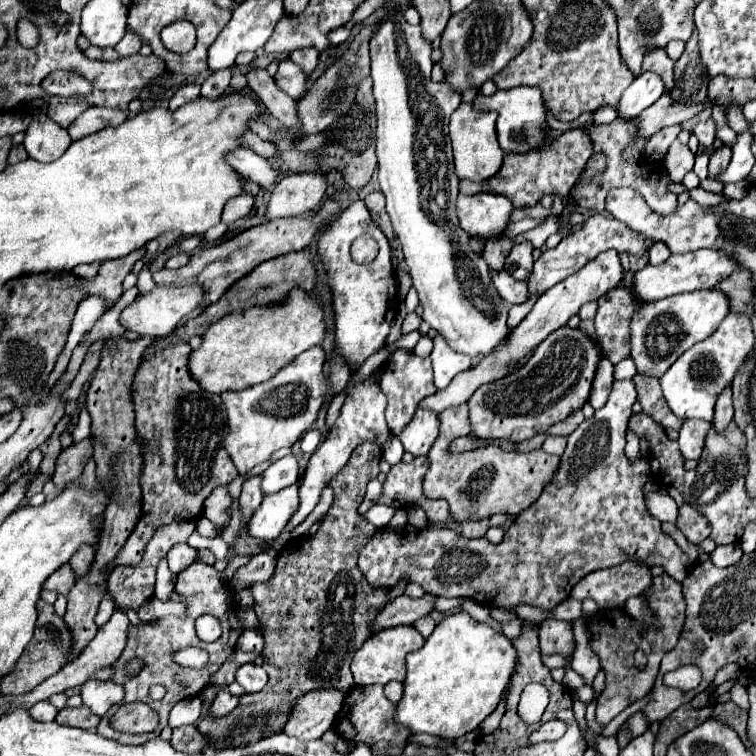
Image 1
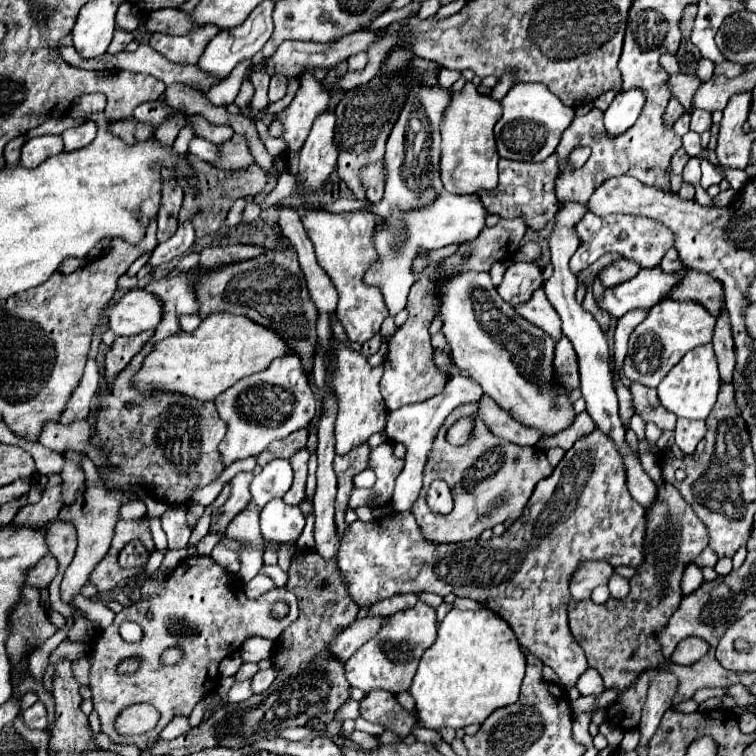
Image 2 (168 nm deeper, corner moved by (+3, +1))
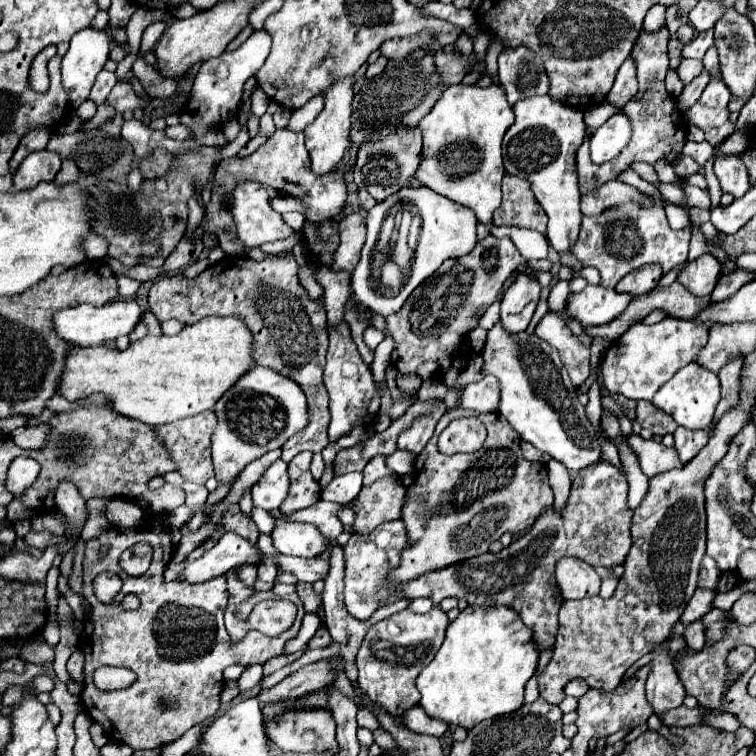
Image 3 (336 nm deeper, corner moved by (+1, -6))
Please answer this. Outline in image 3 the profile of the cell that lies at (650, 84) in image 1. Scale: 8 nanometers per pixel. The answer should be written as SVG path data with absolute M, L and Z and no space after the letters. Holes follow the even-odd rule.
M619 111L609 117L593 135L591 135L591 161L605 163L617 157L625 145L631 141L633 125L631 119Z

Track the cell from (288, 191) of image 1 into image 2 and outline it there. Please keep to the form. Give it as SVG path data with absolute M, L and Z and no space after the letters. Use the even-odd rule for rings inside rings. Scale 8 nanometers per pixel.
M325 110L311 126L311 132L299 152L299 182L303 188L319 190L337 164L335 146L335 112Z

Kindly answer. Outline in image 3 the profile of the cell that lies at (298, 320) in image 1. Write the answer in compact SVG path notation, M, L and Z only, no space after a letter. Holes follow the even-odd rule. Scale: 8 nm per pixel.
M205 317L199 323L187 325L179 335L173 337L143 337L131 343L125 351L109 347L75 347L69 351L67 365L61 377L59 393L69 401L85 399L91 393L105 393L113 401L113 409L125 417L137 419L147 425L173 423L203 411L211 411L219 397L235 385L243 373L255 367L253 359L255 339L247 325L237 317Z

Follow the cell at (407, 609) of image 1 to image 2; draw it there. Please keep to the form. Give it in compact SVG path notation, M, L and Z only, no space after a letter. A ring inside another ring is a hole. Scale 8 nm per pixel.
M379 616L379 618L361 618L357 622L353 622L345 632L341 632L329 644L329 656L339 658L339 662L345 664L359 646L363 646L373 634L377 634L377 630L381 628L381 622L383 622L383 616Z

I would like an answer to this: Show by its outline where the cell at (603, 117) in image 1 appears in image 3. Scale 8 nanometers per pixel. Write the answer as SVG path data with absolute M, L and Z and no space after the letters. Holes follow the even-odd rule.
M631 57L621 65L617 77L615 77L615 83L607 95L607 101L613 105L613 107L623 107L631 95L637 93L637 81L635 81L635 63L631 61Z

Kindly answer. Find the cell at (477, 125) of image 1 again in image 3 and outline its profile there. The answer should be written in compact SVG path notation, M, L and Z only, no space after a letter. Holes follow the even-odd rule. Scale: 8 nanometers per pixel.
M461 83L451 85L451 89L445 89L443 97L439 97L435 109L431 109L431 113L419 123L423 131L423 159L417 177L431 191L473 209L491 235L499 239L511 237L527 261L547 259L549 243L545 235L529 229L505 229L491 223L493 211L501 205L501 179L505 175L501 161L501 139L513 121L515 117L511 113L511 105L499 85L485 89Z

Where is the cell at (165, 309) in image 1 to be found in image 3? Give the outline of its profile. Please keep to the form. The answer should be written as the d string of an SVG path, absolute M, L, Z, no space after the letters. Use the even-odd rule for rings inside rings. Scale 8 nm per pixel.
M119 299L119 301L107 303L103 307L77 305L77 307L63 309L59 313L55 313L55 329L61 339L65 339L77 347L93 347L93 345L111 343L121 335L129 335L141 319L143 319L143 309L135 299Z

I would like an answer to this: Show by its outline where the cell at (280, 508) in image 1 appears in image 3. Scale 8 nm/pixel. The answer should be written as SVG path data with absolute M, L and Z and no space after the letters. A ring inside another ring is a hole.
M285 519L273 521L275 525L271 531L271 539L273 547L279 553L297 557L317 557L329 547L329 541L311 523L293 523Z

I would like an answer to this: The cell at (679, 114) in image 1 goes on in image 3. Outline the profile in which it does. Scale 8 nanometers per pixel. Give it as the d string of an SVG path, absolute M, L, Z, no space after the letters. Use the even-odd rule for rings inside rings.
M711 47L711 49L707 51L707 55L703 57L703 65L705 65L705 69L711 73L711 77L721 79L721 73L719 73L719 59L717 59L717 49L715 49L715 47Z

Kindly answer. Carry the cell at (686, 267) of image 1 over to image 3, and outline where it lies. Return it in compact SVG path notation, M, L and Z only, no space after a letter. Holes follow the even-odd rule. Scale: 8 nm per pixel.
M587 285L581 293L571 295L567 311L585 327L607 325L617 319L633 299L635 295L631 293L617 293L615 289L601 285Z

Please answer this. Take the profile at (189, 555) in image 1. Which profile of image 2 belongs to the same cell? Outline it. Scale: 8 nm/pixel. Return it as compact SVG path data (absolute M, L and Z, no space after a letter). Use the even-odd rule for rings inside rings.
M186 505L169 506L167 512L160 517L163 530L169 538L169 550L185 548L191 536L191 528L186 519Z

